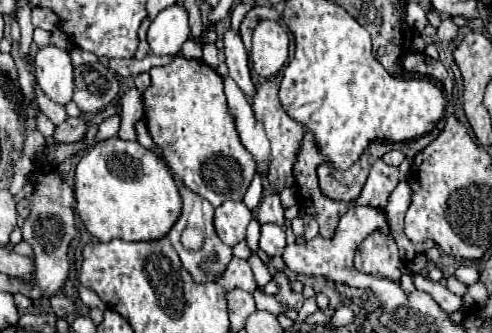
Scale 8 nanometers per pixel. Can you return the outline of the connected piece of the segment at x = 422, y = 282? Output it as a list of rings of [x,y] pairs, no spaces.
[[[415,275],[415,287],[419,291],[427,291],[431,293],[431,297],[447,311],[447,313],[455,313],[455,311],[461,311],[463,309],[463,297],[459,295],[453,295],[443,283],[435,283],[435,281],[429,281],[421,275]]]

